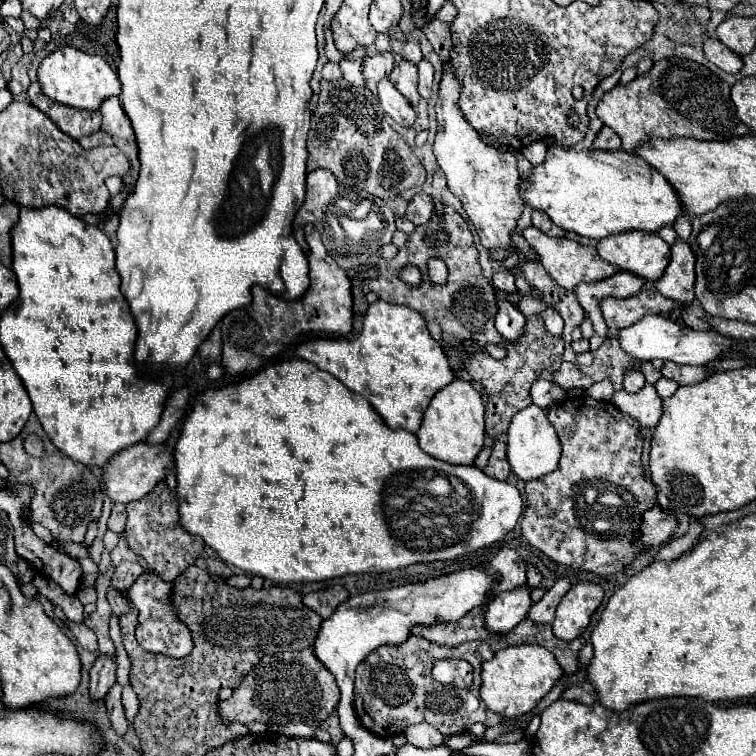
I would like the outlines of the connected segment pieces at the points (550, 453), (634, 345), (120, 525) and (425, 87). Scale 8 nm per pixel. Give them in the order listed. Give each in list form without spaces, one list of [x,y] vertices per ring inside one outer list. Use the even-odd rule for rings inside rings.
[[[531,404],[513,416],[509,432],[507,432],[507,458],[517,478],[529,482],[553,472],[559,464],[559,456],[561,456],[561,444],[543,408]]]
[[[647,314],[643,316],[643,320],[619,330],[619,342],[621,348],[639,360],[671,360],[677,364],[691,364],[691,366],[705,366],[709,362],[713,362],[715,358],[729,354],[731,350],[737,348],[737,342],[721,336],[715,330],[693,330],[693,328],[685,328],[677,322],[673,322],[671,318],[659,316],[659,314]]]
[[[115,504],[113,512],[109,516],[109,530],[115,534],[123,534],[125,530],[125,520],[127,520],[127,510],[125,504]]]
[[[425,58],[417,66],[419,66],[419,94],[421,98],[429,98],[433,86],[433,66]]]

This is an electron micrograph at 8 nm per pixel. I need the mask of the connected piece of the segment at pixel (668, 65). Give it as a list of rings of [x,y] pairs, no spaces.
[[[669,56],[657,60],[645,74],[637,76],[629,84],[617,84],[613,86],[597,104],[597,116],[603,120],[603,124],[611,126],[623,142],[623,150],[631,152],[641,142],[647,142],[651,138],[679,138],[679,136],[691,136],[697,140],[731,140],[739,138],[743,134],[749,134],[749,128],[737,118],[735,106],[731,102],[729,88],[739,76],[731,76],[719,68],[715,68],[705,58],[683,58],[683,56]]]

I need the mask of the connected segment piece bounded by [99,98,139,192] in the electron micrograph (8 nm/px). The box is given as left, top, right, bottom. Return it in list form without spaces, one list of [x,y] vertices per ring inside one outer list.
[[[107,98],[99,112],[103,114],[103,130],[107,134],[113,136],[115,140],[115,146],[129,158],[131,162],[131,172],[125,174],[125,182],[127,182],[127,190],[131,192],[133,190],[133,184],[137,180],[137,174],[139,174],[139,158],[137,158],[137,142],[135,142],[135,134],[133,134],[133,128],[131,128],[131,122],[127,118],[127,114],[123,112],[121,108],[121,102],[119,98]]]

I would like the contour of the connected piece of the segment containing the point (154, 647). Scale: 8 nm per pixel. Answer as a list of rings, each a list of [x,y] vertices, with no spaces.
[[[143,572],[135,584],[129,588],[129,598],[135,608],[139,608],[139,624],[137,624],[137,642],[157,654],[167,654],[173,658],[183,658],[193,650],[191,630],[179,620],[179,612],[173,608],[173,584],[161,580],[161,576]]]

